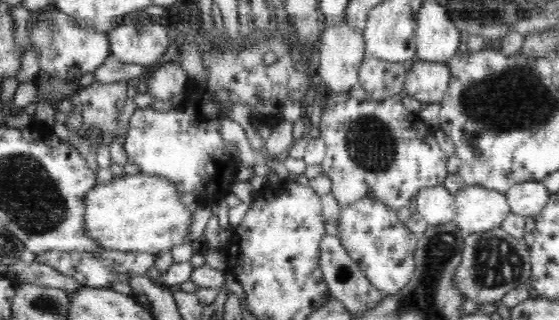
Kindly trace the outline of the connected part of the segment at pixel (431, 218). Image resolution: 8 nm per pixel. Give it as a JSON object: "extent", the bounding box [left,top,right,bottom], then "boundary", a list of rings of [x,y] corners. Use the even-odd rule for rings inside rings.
{"extent":[416,186,456,227],"boundary":[[[445,186],[422,189],[417,195],[416,201],[417,212],[424,217],[430,227],[455,222],[456,199]]]}

